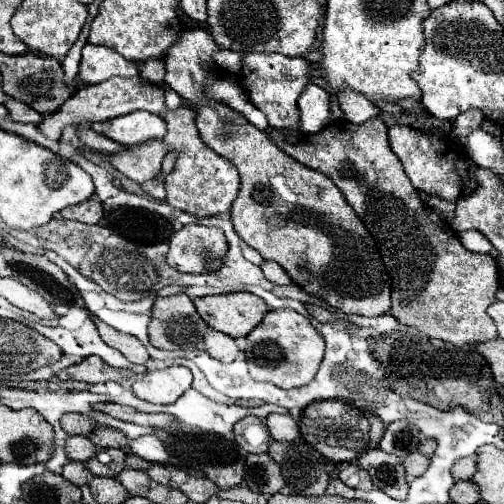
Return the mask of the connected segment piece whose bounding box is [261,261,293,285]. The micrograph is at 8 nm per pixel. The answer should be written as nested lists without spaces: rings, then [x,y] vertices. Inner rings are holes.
[[[265,261],[265,263],[261,265],[261,269],[263,269],[265,277],[267,277],[269,281],[277,283],[277,285],[291,285],[291,283],[293,283],[291,277],[289,277],[275,261]]]

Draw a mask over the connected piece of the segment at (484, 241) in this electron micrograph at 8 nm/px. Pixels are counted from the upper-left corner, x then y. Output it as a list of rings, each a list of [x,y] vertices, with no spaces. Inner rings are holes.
[[[461,231],[459,233],[459,241],[461,241],[461,245],[465,249],[469,249],[473,253],[489,253],[491,247],[493,247],[489,243],[489,239],[479,231]]]

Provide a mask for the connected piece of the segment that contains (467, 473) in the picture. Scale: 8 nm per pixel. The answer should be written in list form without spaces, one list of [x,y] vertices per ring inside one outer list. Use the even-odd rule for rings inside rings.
[[[467,457],[467,459],[459,459],[459,461],[453,465],[451,473],[453,473],[455,481],[459,481],[459,479],[473,479],[473,475],[475,475],[475,467],[477,467],[475,459]]]

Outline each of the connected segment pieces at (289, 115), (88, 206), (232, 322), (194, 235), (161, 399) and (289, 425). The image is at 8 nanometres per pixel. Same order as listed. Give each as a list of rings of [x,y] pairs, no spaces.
[[[249,53],[243,61],[239,81],[251,103],[267,115],[271,127],[299,131],[297,99],[311,81],[311,69],[311,63],[303,57],[285,57],[281,53]]]
[[[87,199],[79,205],[73,205],[73,207],[67,207],[59,213],[63,219],[71,219],[71,221],[81,221],[81,223],[87,223],[87,225],[95,225],[99,223],[99,219],[103,217],[103,207],[99,201],[95,199]]]
[[[247,291],[197,297],[193,303],[209,327],[229,337],[247,337],[269,311],[261,297]]]
[[[185,225],[169,237],[167,263],[181,273],[217,271],[227,253],[227,239],[221,229]]]
[[[167,367],[139,375],[133,383],[133,393],[149,403],[175,403],[189,387],[193,375],[187,367]]]
[[[269,415],[265,419],[265,425],[269,427],[269,433],[275,441],[293,441],[299,435],[297,421],[291,415]]]

